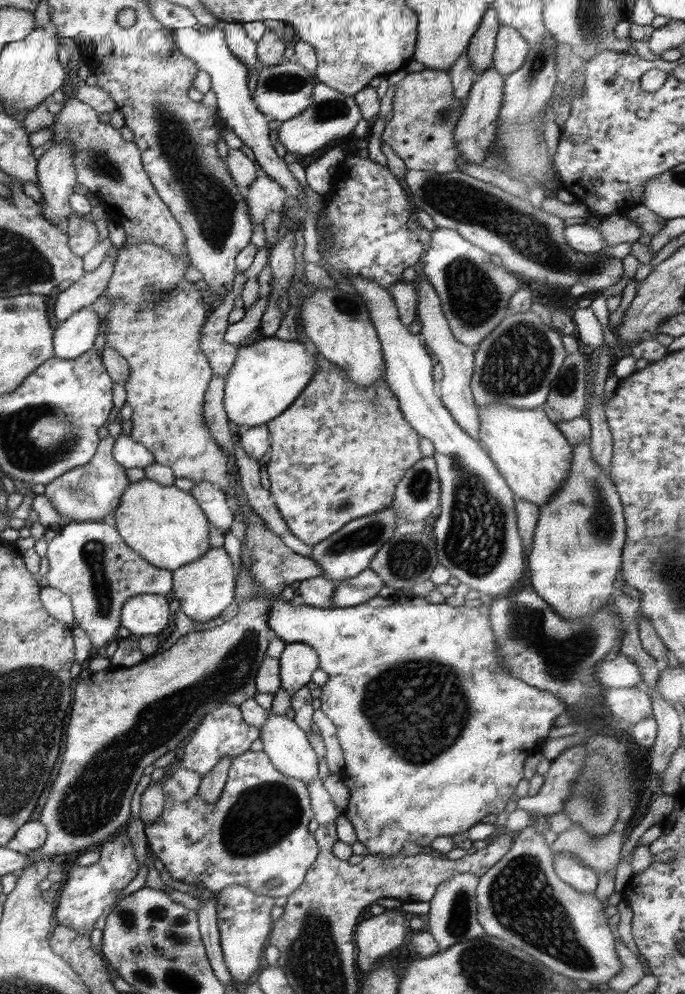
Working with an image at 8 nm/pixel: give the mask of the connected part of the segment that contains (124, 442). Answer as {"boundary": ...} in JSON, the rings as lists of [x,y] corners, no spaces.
{"boundary":[[[120,434],[114,440],[112,458],[124,470],[130,468],[143,469],[155,464],[155,459],[149,451],[139,442],[135,442],[135,440],[131,440],[129,436],[123,436],[123,434]]]}

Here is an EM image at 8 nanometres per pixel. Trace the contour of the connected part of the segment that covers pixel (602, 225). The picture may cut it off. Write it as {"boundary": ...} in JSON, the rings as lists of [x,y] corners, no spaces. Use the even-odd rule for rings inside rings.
{"boundary":[[[623,215],[606,216],[600,220],[597,227],[605,245],[614,246],[623,242],[633,244],[643,239],[641,229]]]}

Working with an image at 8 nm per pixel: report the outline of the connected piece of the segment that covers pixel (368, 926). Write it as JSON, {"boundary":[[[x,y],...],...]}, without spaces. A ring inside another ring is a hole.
{"boundary":[[[391,909],[359,922],[354,933],[357,947],[356,968],[359,968],[359,972],[365,974],[365,970],[369,970],[379,956],[400,946],[407,930],[402,914]]]}

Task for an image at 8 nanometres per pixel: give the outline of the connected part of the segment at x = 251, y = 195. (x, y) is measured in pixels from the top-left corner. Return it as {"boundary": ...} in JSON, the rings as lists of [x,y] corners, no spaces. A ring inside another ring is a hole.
{"boundary":[[[259,173],[248,186],[244,201],[252,226],[262,224],[267,212],[282,213],[289,200],[280,184],[271,180],[266,174]]]}

